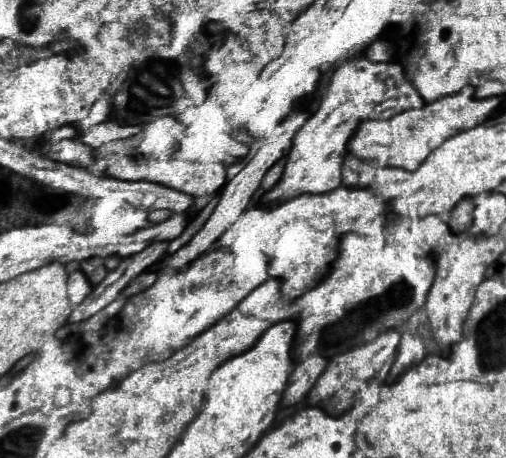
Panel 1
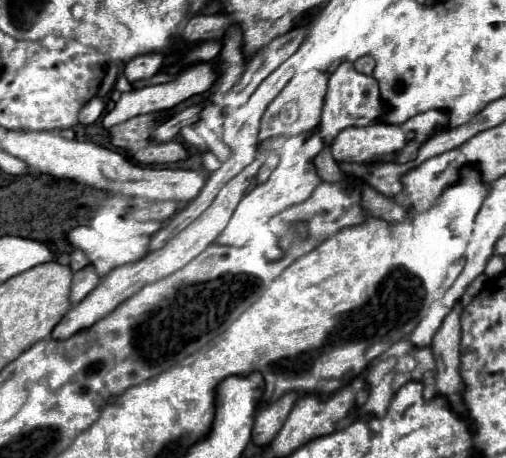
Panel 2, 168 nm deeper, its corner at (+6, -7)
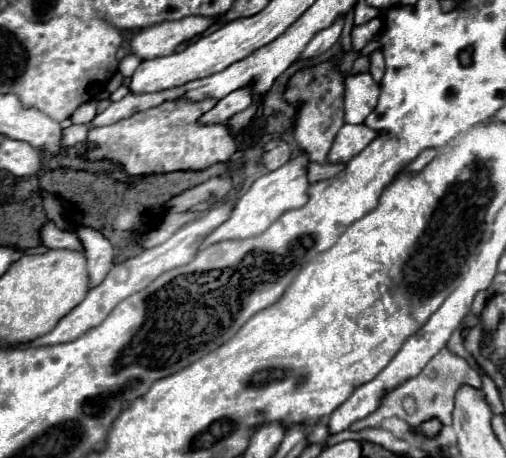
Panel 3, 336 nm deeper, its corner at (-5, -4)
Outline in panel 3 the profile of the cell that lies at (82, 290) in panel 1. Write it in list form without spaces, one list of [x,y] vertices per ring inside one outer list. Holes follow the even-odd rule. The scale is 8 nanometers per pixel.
[[[82,225],[76,229],[76,235],[80,237],[80,243],[84,245],[84,255],[86,255],[88,273],[90,273],[90,287],[96,287],[114,265],[112,261],[114,247],[100,231],[92,227]]]

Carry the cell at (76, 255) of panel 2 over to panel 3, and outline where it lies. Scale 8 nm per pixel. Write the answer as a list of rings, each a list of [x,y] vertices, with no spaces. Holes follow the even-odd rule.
[[[46,221],[40,229],[40,239],[46,247],[50,249],[76,249],[80,251],[80,239],[72,231],[62,231],[58,229],[52,221]]]

